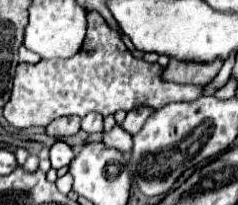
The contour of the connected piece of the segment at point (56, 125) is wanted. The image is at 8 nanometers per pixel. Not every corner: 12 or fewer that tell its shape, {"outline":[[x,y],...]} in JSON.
{"outline":[[79,116],[57,118],[45,128],[57,140],[79,132]]}

